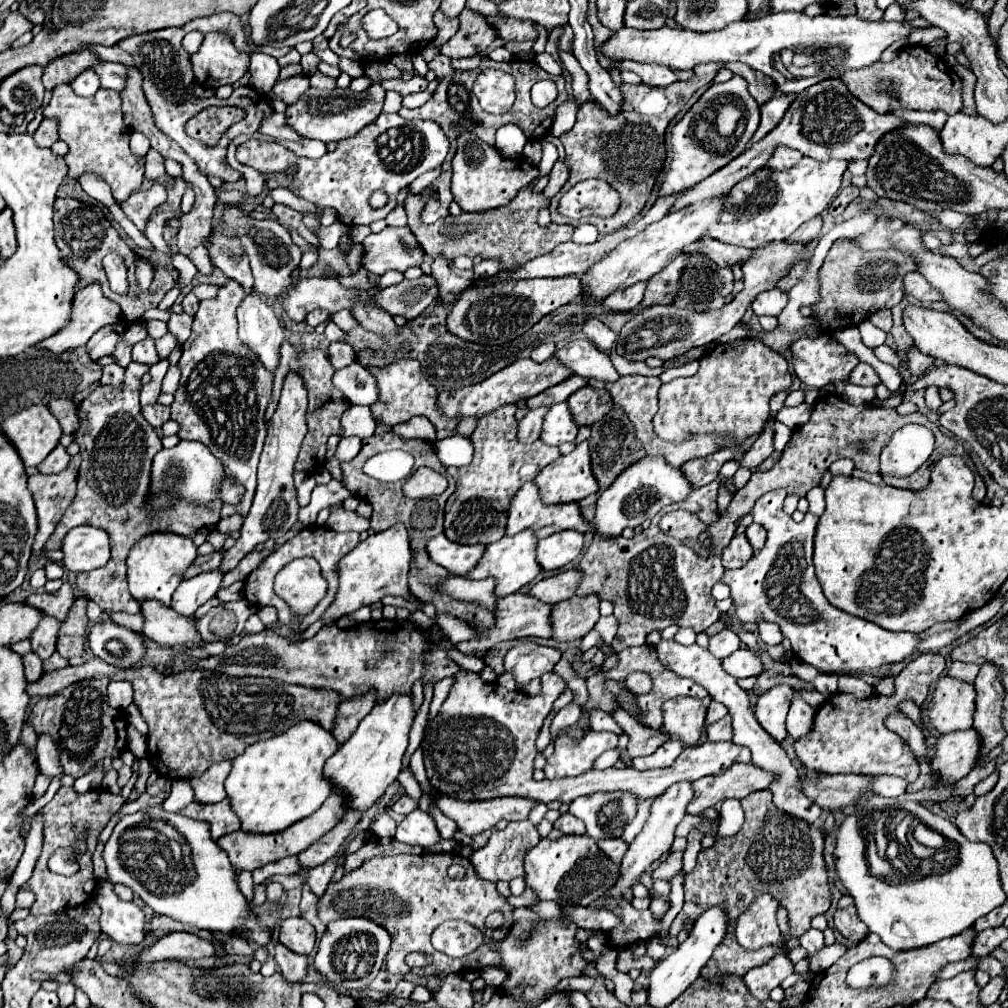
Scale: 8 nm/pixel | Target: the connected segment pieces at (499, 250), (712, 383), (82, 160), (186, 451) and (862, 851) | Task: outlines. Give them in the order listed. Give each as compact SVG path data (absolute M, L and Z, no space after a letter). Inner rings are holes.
M526 185L506 207L490 209L488 213L460 213L460 217L440 219L434 225L424 225L420 221L422 199L418 195L412 195L404 201L404 211L408 215L408 227L412 229L412 233L432 259L436 257L456 259L460 255L466 255L470 259L474 257L496 259L500 263L500 271L504 271L504 269L516 269L516 265L524 265L536 257L542 257L544 253L550 253L556 245L570 241L574 233L572 225L552 223L548 229L542 229L536 223L538 211L548 205L550 199L544 193L534 193L532 185Z
M756 337L736 339L726 345L712 347L702 359L700 359L700 371L694 377L688 379L674 379L670 383L664 383L660 387L660 407L654 415L654 431L664 441L684 441L690 433L722 433L726 439L726 449L738 447L746 437L760 433L764 429L766 419L770 417L768 401L774 393L788 389L792 385L792 377L788 371L788 363L784 357L780 357L776 351L772 351L768 345L764 345Z
M58 85L52 91L52 99L44 109L44 117L58 119L60 139L68 143L68 177L80 177L82 173L98 173L110 187L112 195L118 203L126 201L144 179L144 157L136 157L130 151L130 135L132 131L126 127L122 109L120 109L120 93L100 89L92 97L80 97L72 91L70 85Z
M180 441L172 449L162 449L156 453L152 463L152 483L150 483L150 507L162 509L170 501L178 497L190 499L192 503L206 503L212 499L222 499L226 503L238 503L244 495L244 489L236 485L226 473L222 471L220 461L210 453L210 449L198 441ZM222 481L222 489L218 487Z
M872 797L872 803L860 803L856 809L856 825L860 825L860 829L856 829L856 825L852 827L852 815L848 815L840 827L836 829L836 849L834 849L834 865L836 865L836 873L840 883L846 887L846 891L854 897L854 905L858 911L860 921L864 921L870 929L870 933L876 933L884 945L888 945L892 951L904 951L904 949L918 949L924 945L932 945L944 937L954 937L956 933L962 933L964 929L970 929L974 925L976 919L984 917L986 913L990 913L992 909L996 909L998 905L1002 905L1006 901L1006 893L1002 889L1002 881L1000 881L1000 871L998 871L998 861L992 853L992 849L984 843L970 843L964 835L960 835L960 831L956 829L954 823L950 823L948 819L942 819L938 815L934 815L930 809L926 809L920 803L910 803L910 801L898 801L898 799L886 799L886 797ZM904 817L916 817L920 823L924 823L928 829L934 829L936 833L940 833L942 837L946 837L946 841L952 847L952 863L934 863L932 871L924 871L918 873L908 869L908 867L894 867L892 863L886 875L872 875L872 869L868 865L868 845L872 841L892 841L898 839L894 827L900 825L904 821ZM852 829L856 829L856 833L862 833L868 837L868 841L856 841L856 833L852 833Z

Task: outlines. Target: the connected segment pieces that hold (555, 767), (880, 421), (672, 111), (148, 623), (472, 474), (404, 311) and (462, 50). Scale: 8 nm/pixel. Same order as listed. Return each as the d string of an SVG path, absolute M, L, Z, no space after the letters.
M588 731L582 741L574 741L568 735L556 739L556 749L548 757L544 773L548 779L576 777L592 769L596 757L606 749L616 749L618 737L614 733Z
M830 393L830 395L822 395L816 403L814 403L814 411L808 419L806 425L798 427L792 431L790 435L790 441L788 445L784 447L784 459L780 459L780 463L766 471L766 473L758 473L754 471L748 485L740 491L734 493L734 499L730 501L728 509L726 509L726 515L720 517L716 523L712 525L704 525L694 513L688 513L688 511L670 511L662 517L660 521L660 529L670 535L670 537L676 537L678 541L694 547L696 551L702 551L704 549L704 543L698 541L700 533L708 531L712 543L714 543L714 554L722 554L722 549L728 545L734 537L734 531L738 527L738 521L750 513L750 509L754 507L756 499L772 489L786 489L788 493L794 493L794 495L800 495L804 497L812 487L820 485L820 479L822 475L828 471L828 467L836 461L836 459L852 459L854 461L854 467L856 469L862 469L862 471L868 471L868 473L880 473L880 467L878 467L878 457L880 457L880 451L882 447L888 443L888 439L892 437L892 433L902 427L902 425L908 425L908 423L922 423L924 427L928 427L934 437L936 437L936 447L934 447L934 453L932 457L910 477L884 477L884 483L886 485L892 485L892 487L904 487L904 489L924 489L930 481L930 467L942 457L942 455L960 455L960 457L968 457L966 449L954 441L952 437L944 435L940 431L938 425L934 425L926 415L922 413L912 413L912 415L898 415L896 409L888 409L888 407L874 407L874 405L850 405L846 403L842 397L838 397L836 393Z
M711 62L697 65L694 68L694 77L688 81L676 81L668 87L650 87L650 85L620 85L624 95L624 109L620 115L610 117L606 109L598 107L596 103L586 103L578 109L576 125L560 137L566 161L570 165L570 179L562 187L560 195L564 195L572 185L576 185L582 179L606 179L612 189L620 193L622 205L618 213L610 219L598 219L592 217L592 225L598 227L600 235L614 233L616 229L626 227L648 201L656 179L660 175L660 169L666 159L666 147L664 147L664 131L668 123L676 117L676 113L686 105L686 101L692 97L692 93L710 83L716 73L724 67L722 62Z
M144 601L140 613L144 617L142 633L158 645L178 647L184 643L202 643L194 621L160 605L160 601Z
M502 405L500 409L480 417L476 431L470 435L470 441L474 445L474 459L470 465L464 467L448 467L446 471L456 481L456 491L448 497L446 509L444 509L444 535L454 543L466 543L466 545L490 545L504 537L506 531L506 519L508 519L508 505L514 493L526 483L532 481L548 463L560 457L558 447L542 445L542 441L534 441L532 445L524 445L516 439L516 427L518 421L514 419L516 405Z
M424 275L420 279L404 279L398 285L386 287L376 295L376 305L388 315L402 315L404 319L414 319L436 299L438 285L434 277Z
M464 9L458 17L460 29L458 33L440 47L440 53L450 59L474 57L480 51L486 51L498 37L496 31L484 21L484 15Z

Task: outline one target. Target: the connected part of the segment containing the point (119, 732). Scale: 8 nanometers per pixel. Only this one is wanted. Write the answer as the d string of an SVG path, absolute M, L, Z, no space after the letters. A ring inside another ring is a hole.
M108 677L104 679L92 679L92 681L78 681L76 685L68 685L68 689L62 689L60 693L52 697L40 699L30 717L28 723L34 725L36 733L50 733L60 749L60 761L64 767L64 773L72 777L82 777L90 771L90 767L104 759L104 757L120 757L120 753L128 747L126 741L126 715L118 709L112 709L106 701L106 687Z

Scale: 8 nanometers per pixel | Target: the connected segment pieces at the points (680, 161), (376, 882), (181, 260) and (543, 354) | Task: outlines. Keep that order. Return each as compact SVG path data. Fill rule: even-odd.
M734 75L730 81L726 83L718 83L712 85L688 111L686 115L672 127L670 133L670 141L672 141L672 161L668 165L668 173L664 175L660 189L658 189L658 197L668 197L674 193L680 193L684 189L690 189L692 185L700 183L702 179L706 179L708 175L712 175L714 171L718 171L720 167L728 165L732 159L736 159L748 145L748 141L752 139L752 133L756 133L760 123L760 107L758 103L752 99L752 95L748 93L746 81L738 75ZM722 105L734 105L738 107L738 111L742 111L742 117L736 123L736 129L732 131L732 135L722 137L718 135L718 125L716 125L716 117ZM714 129L714 139L710 139L710 131Z
M422 853L422 855L394 855L394 857L372 857L372 859L368 859L368 861L366 861L366 863L364 863L364 865L360 867L360 869L356 869L354 873L346 873L346 875L344 875L344 877L342 877L342 879L340 879L338 883L332 883L332 885L328 885L328 889L326 889L326 893L324 893L324 897L322 897L320 901L318 901L318 917L320 917L320 921L322 921L322 923L330 923L330 921L336 921L336 919L342 919L342 917L368 917L370 921L378 921L378 925L382 925L382 927L384 927L384 929L386 929L386 931L390 933L390 937L392 937L392 945L390 945L390 949L388 949L388 955L386 955L386 971L388 971L388 973L394 973L394 975L406 975L406 973L418 973L418 975L440 975L440 973L460 973L460 971L464 971L464 969L466 969L466 971L478 971L478 969L484 969L484 967L488 967L488 965L494 965L494 967L500 967L500 951L498 951L498 949L494 949L494 947L491 947L490 945L487 945L487 944L482 945L480 949L476 949L474 953L470 953L470 955L466 955L466 957L462 957L462 959L452 959L452 957L446 957L446 955L442 955L442 953L438 953L438 963L436 963L436 949L434 949L434 947L430 945L430 935L432 935L432 931L434 931L434 929L436 929L436 925L440 925L440 923L444 921L444 919L462 919L462 921L466 921L466 923L470 923L470 925L474 925L474 927L478 927L478 929L482 929L482 933L484 933L484 935L486 935L486 937L488 937L489 939L494 938L496 941L502 941L502 939L504 939L504 937L508 935L508 929L512 927L512 923L510 923L510 919L508 919L508 923L506 923L506 925L504 925L502 929L498 929L498 931L492 931L492 929L488 929L488 927L484 925L484 919L486 919L486 917L488 917L488 915L490 915L490 913L492 913L494 909L506 909L506 915L508 915L508 913L510 913L510 911L512 911L514 907L510 907L510 905L508 905L508 901L506 901L506 899L504 899L504 897L502 897L502 895L500 895L500 893L496 891L496 885L494 885L494 883L490 883L490 881L482 881L482 879L478 879L478 877L476 877L476 873L474 873L474 867L472 867L472 863L470 863L468 859L464 859L464 857L460 857L460 855L456 855L456 853L436 853L436 855L428 855L428 853ZM454 863L458 863L458 865L462 865L462 867L466 867L466 877L464 877L464 879L450 879L450 877L448 877L448 873L446 873L446 869L448 869L450 865L454 865ZM410 951L420 951L420 953L426 953L426 955L432 955L432 957L434 957L434 963L436 963L436 965L430 965L430 967L424 967L424 969L410 969L410 967L408 967L408 965L404 963L404 957L406 957L406 955L408 955Z
M178 253L172 256L173 266L180 273L180 289L184 289L186 285L190 285L190 281L192 281L192 277L196 275L196 267L194 267L194 263L188 259L188 257Z
M544 343L544 345L540 345L540 347L536 347L534 351L532 351L532 359L534 361L546 361L546 359L550 359L552 355L554 355L554 351L556 351L556 345L554 343Z

